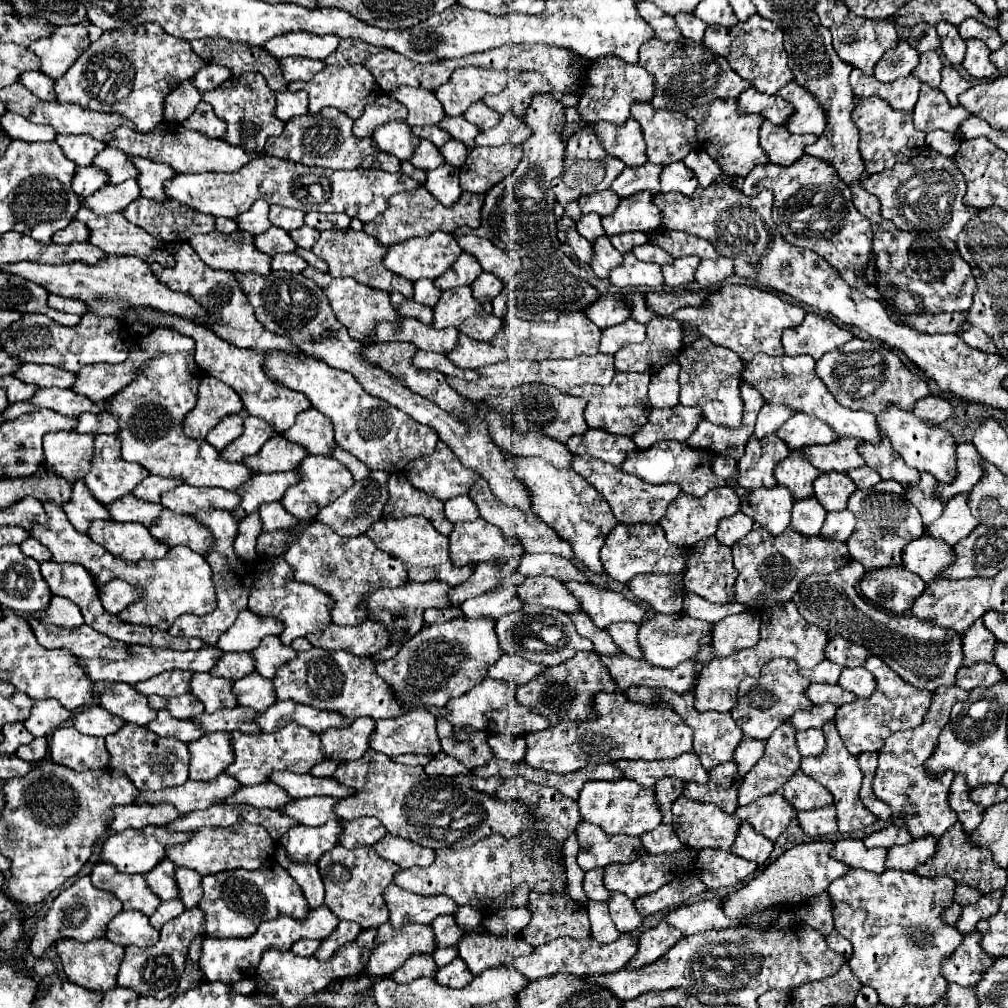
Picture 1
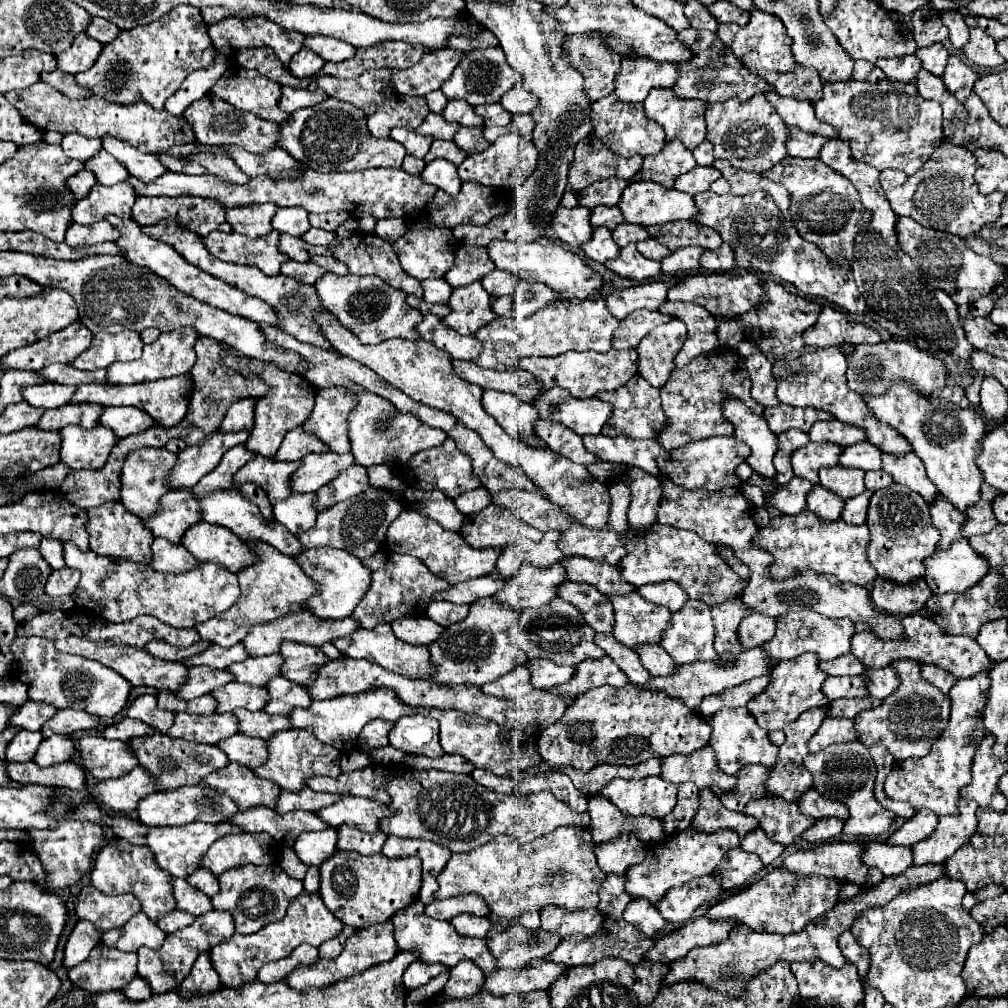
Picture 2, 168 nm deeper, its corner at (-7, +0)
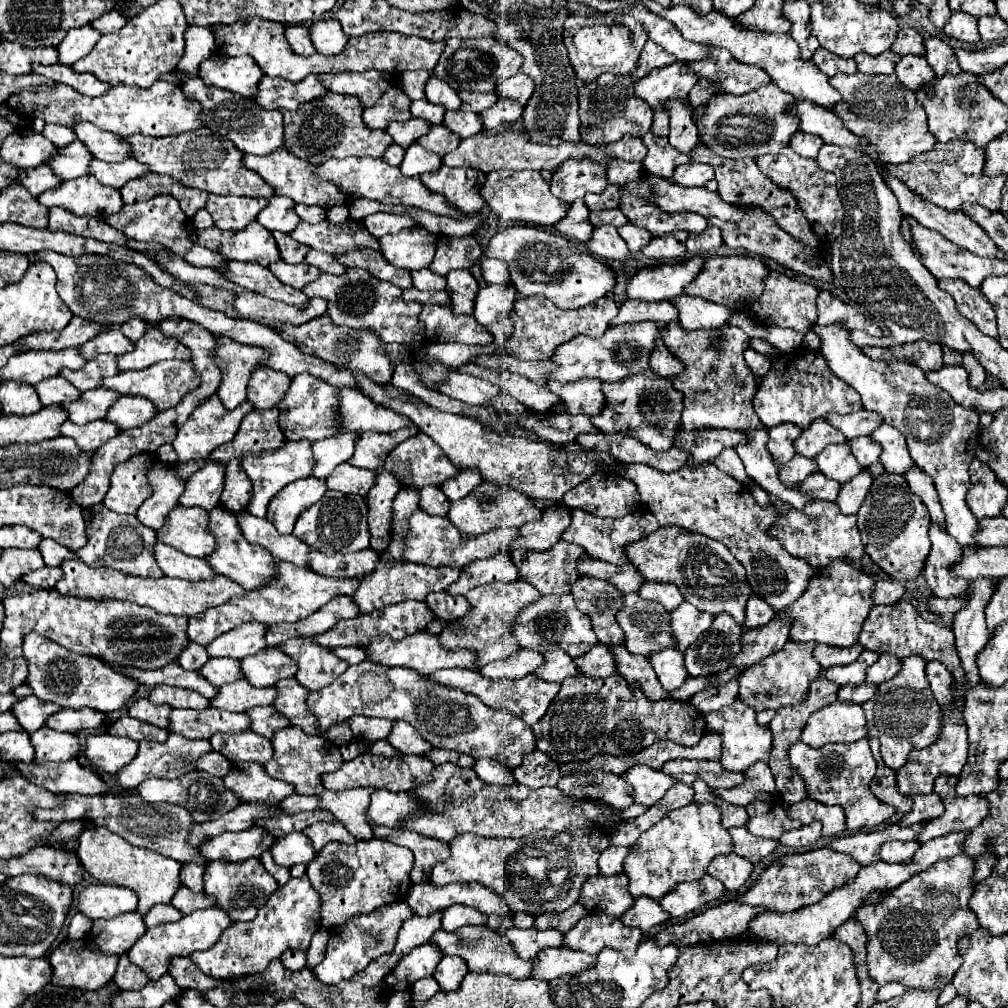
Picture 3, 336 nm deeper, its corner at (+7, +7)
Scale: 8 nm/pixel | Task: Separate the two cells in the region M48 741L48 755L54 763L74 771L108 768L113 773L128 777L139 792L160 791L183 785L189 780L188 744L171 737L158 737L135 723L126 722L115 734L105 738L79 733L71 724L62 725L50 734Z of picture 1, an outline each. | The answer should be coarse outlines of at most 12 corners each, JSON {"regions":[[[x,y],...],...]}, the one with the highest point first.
{"regions":[[[126,722],[104,738],[109,771],[139,792],[189,780],[190,749]],[[71,724],[48,738],[54,763],[74,771],[108,768],[104,738]]]}

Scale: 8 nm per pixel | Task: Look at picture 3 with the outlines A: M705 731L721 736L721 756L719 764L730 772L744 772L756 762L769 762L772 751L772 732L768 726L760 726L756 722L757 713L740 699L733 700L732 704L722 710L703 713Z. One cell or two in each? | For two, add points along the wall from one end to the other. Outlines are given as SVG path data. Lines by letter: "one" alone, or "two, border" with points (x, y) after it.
A: one

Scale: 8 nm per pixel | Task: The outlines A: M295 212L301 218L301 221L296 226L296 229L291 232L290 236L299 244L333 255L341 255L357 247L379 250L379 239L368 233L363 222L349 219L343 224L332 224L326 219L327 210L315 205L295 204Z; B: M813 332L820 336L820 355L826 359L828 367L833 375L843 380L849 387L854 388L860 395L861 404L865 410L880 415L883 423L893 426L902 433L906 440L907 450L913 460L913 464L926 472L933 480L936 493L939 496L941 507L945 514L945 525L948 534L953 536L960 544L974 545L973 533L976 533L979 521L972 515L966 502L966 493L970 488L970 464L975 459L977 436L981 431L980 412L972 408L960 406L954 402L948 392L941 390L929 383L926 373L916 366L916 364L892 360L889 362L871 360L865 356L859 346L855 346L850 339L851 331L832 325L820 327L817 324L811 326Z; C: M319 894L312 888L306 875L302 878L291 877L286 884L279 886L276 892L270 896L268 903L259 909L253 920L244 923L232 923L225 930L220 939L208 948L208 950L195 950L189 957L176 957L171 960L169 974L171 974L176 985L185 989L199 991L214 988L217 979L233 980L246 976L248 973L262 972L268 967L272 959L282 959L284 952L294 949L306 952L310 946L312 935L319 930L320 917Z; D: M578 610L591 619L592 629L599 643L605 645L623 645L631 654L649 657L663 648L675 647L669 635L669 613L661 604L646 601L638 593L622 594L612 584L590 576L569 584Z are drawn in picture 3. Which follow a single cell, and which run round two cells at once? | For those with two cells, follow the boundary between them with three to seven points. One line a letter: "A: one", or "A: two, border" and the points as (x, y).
A: two, border (326, 220), (315, 223), (301, 221)
B: one
C: two, border (190, 957), (202, 971), (216, 979)
D: two, border (623, 594), (619, 609), (615, 615), (616, 623), (622, 632), (623, 645)

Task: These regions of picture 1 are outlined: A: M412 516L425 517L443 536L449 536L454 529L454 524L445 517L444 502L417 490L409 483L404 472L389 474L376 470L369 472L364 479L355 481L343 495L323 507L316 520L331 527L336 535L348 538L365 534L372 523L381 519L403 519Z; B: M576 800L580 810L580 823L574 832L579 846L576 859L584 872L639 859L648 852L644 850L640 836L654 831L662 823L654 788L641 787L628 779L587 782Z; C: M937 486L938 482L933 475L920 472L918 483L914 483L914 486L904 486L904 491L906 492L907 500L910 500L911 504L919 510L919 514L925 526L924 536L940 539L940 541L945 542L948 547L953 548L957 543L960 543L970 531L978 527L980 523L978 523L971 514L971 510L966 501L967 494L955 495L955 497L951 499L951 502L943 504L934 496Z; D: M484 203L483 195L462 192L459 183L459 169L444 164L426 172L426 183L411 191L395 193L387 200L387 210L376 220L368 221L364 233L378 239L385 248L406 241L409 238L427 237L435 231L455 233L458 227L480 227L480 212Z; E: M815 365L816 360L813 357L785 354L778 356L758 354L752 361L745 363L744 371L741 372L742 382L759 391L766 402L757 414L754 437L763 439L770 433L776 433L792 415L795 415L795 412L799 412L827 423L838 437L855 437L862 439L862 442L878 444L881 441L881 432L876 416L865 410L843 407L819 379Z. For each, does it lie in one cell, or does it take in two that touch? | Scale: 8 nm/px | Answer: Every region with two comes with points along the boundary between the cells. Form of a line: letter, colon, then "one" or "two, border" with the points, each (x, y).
A: two, border (390, 474), (386, 482), (388, 496), (382, 507), (382, 518)
B: two, border (580, 822), (583, 820), (591, 822), (608, 833), (639, 836)
C: two, border (944, 504), (940, 515), (933, 522), (925, 526)
D: two, border (424, 185), (438, 200), (447, 206), (450, 206), (462, 192)
E: two, border (766, 402), (782, 404), (795, 411)

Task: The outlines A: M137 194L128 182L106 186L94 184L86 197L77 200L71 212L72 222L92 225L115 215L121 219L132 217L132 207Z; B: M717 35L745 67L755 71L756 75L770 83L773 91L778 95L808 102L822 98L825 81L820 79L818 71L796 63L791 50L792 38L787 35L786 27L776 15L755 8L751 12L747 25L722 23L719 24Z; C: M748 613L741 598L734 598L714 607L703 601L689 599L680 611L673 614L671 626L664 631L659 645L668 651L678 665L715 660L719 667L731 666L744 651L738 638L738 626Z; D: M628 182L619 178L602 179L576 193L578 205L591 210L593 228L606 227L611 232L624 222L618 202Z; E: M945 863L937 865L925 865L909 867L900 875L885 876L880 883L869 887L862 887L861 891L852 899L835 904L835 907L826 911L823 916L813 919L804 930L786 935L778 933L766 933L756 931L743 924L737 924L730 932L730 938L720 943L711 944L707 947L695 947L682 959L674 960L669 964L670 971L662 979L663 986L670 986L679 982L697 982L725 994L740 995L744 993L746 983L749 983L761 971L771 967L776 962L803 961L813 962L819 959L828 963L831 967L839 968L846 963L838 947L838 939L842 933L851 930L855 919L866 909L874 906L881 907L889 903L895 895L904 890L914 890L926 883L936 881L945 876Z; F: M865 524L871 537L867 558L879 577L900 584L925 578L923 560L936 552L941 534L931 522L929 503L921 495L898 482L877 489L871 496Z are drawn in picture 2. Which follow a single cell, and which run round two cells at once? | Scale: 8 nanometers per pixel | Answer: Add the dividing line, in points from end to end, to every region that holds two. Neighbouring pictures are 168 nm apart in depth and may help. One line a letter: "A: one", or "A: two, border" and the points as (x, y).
A: one
B: two, border (796, 63), (790, 70), (785, 72), (766, 71), (763, 69), (755, 71)
C: two, border (711, 607), (710, 613), (715, 630), (713, 643), (715, 659)
D: two, border (617, 206), (598, 204), (590, 209)
E: one
F: one

